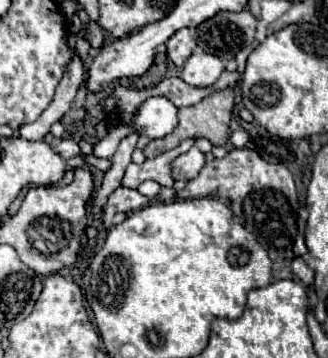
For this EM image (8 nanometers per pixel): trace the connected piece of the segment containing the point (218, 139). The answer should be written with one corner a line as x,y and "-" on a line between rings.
233,87
213,91
209,97
191,107
179,109
179,125
171,133
177,141
187,137
207,137
213,145
225,147
229,141
229,125
235,107

